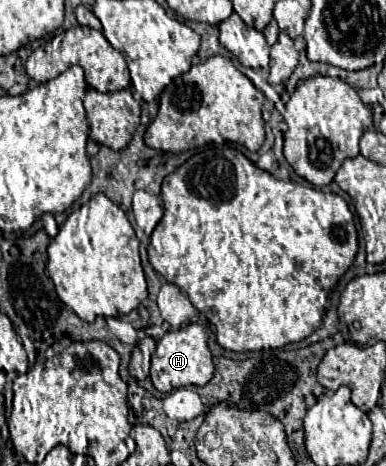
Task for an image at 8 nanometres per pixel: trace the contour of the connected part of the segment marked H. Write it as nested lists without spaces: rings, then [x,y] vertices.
[[[191,323],[177,331],[167,331],[156,343],[151,358],[149,377],[157,391],[169,393],[187,385],[205,385],[213,377],[213,359],[207,347],[207,331],[199,323]]]

